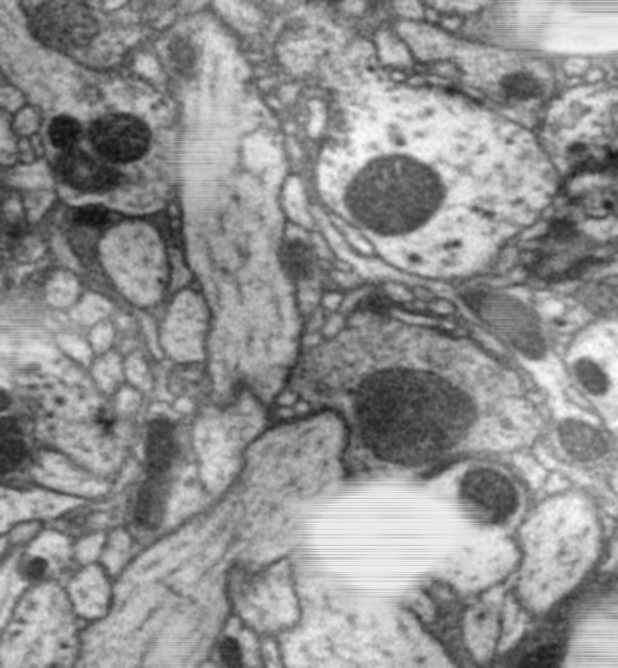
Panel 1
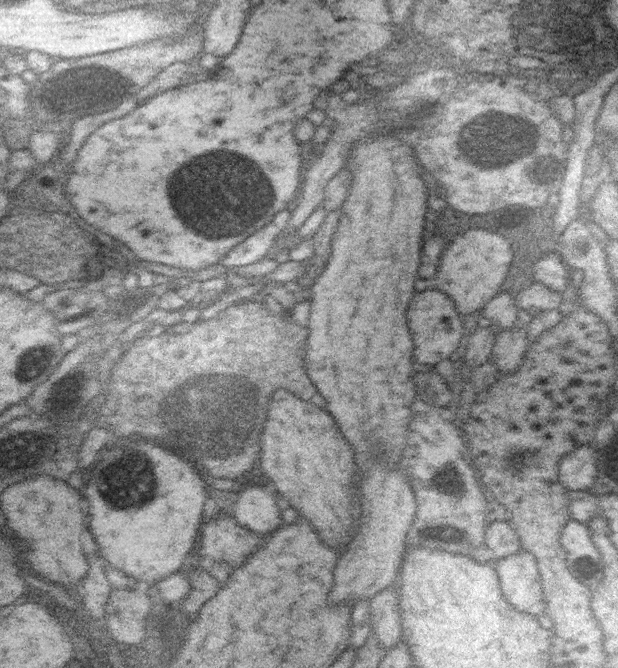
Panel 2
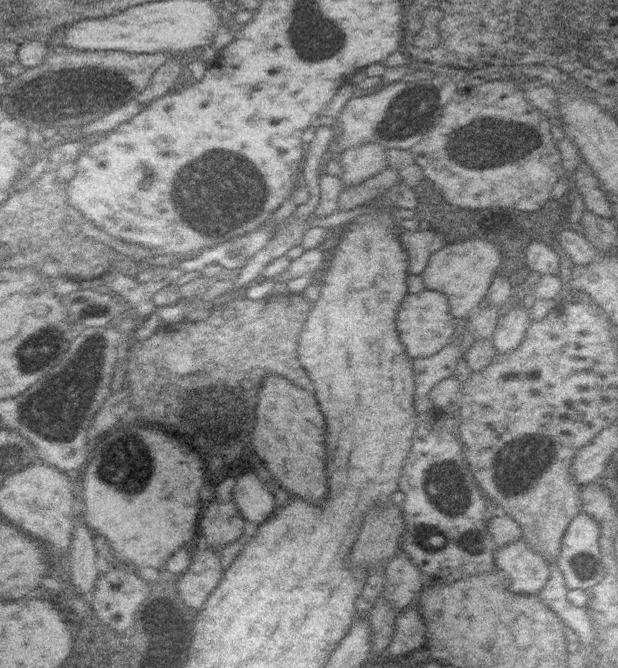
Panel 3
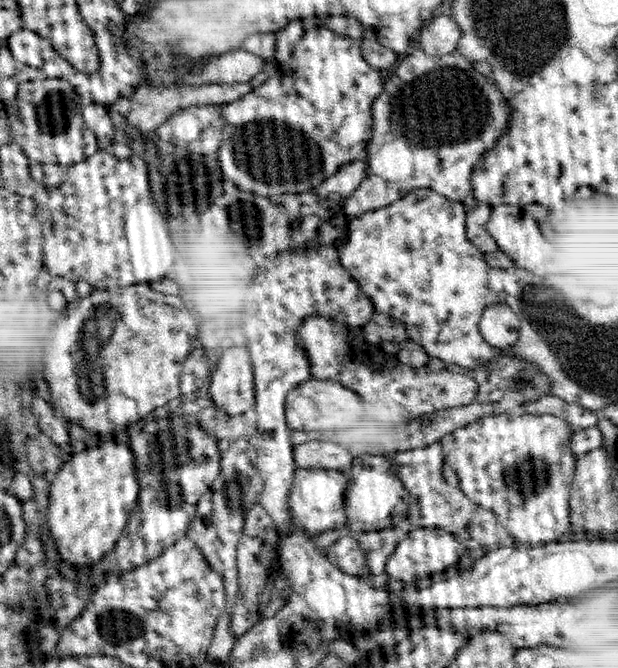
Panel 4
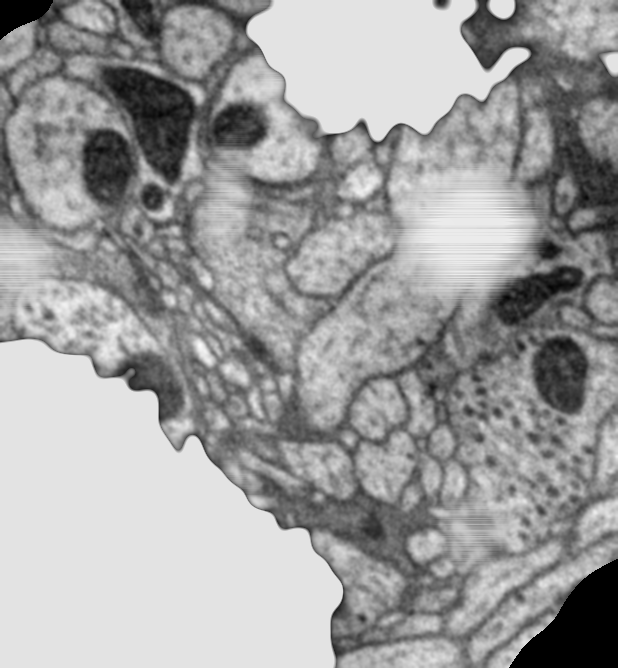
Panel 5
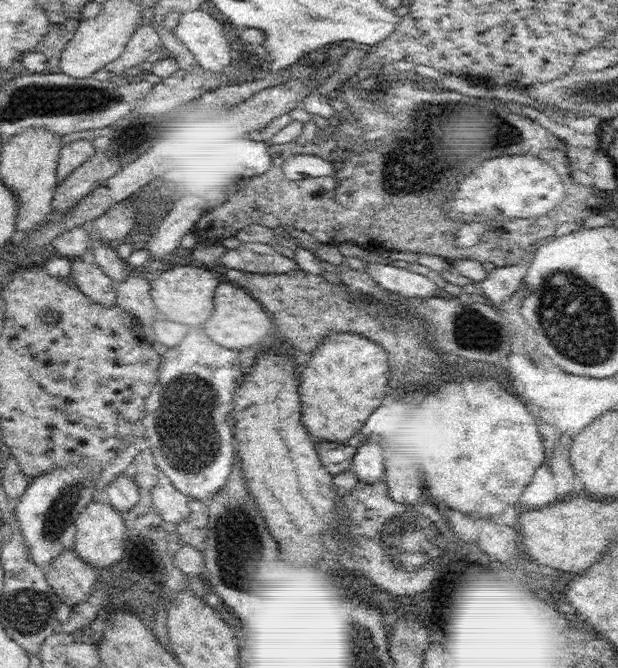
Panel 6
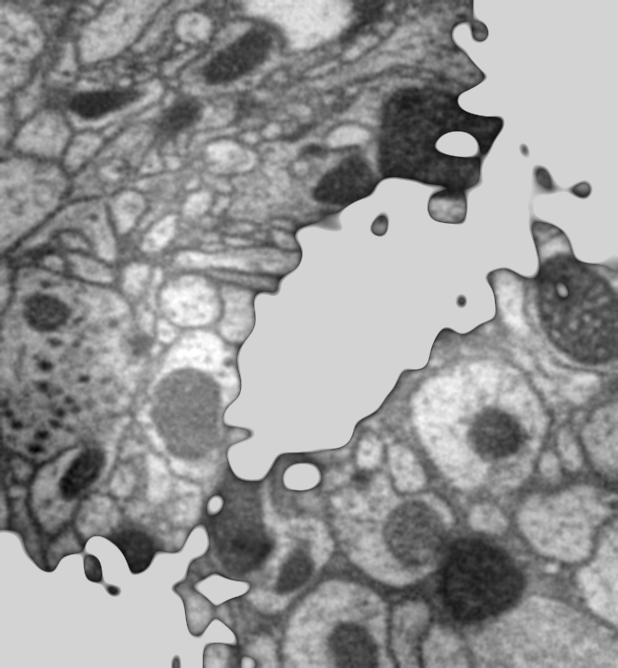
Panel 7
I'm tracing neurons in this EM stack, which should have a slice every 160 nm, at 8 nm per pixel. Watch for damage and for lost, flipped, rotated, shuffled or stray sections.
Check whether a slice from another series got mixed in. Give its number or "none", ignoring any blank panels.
4

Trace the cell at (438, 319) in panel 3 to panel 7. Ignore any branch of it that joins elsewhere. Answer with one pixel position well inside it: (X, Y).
(249, 318)

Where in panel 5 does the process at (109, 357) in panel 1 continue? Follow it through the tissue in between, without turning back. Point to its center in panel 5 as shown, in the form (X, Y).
(451, 491)

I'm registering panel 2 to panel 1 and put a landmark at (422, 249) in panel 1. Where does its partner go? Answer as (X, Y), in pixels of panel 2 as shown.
(195, 249)

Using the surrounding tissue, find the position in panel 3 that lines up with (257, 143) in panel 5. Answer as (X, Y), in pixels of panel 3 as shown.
(146, 447)

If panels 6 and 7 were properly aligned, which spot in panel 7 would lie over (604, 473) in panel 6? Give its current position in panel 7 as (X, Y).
(604, 473)

